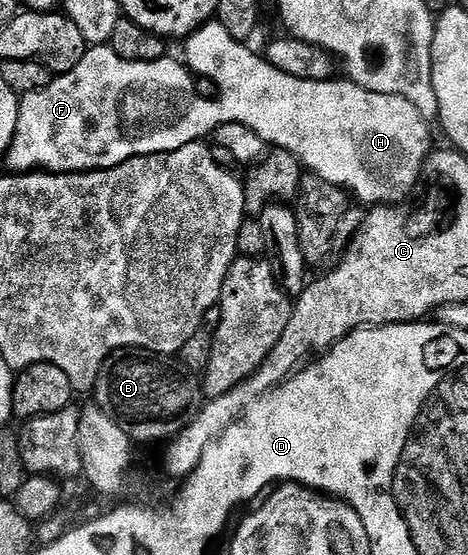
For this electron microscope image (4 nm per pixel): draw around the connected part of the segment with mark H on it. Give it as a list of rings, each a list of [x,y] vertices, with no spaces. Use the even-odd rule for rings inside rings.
[[[206,23],[185,38],[185,64],[191,74],[207,77],[218,88],[222,102],[218,109],[243,130],[250,130],[267,146],[288,153],[303,170],[306,169],[319,181],[326,181],[334,188],[349,192],[365,207],[379,205],[397,206],[418,185],[423,176],[426,158],[432,152],[430,129],[422,113],[398,93],[379,93],[365,89],[349,79],[309,81],[288,75],[272,67],[269,61],[258,57],[249,44],[234,41],[228,31],[217,23]]]

